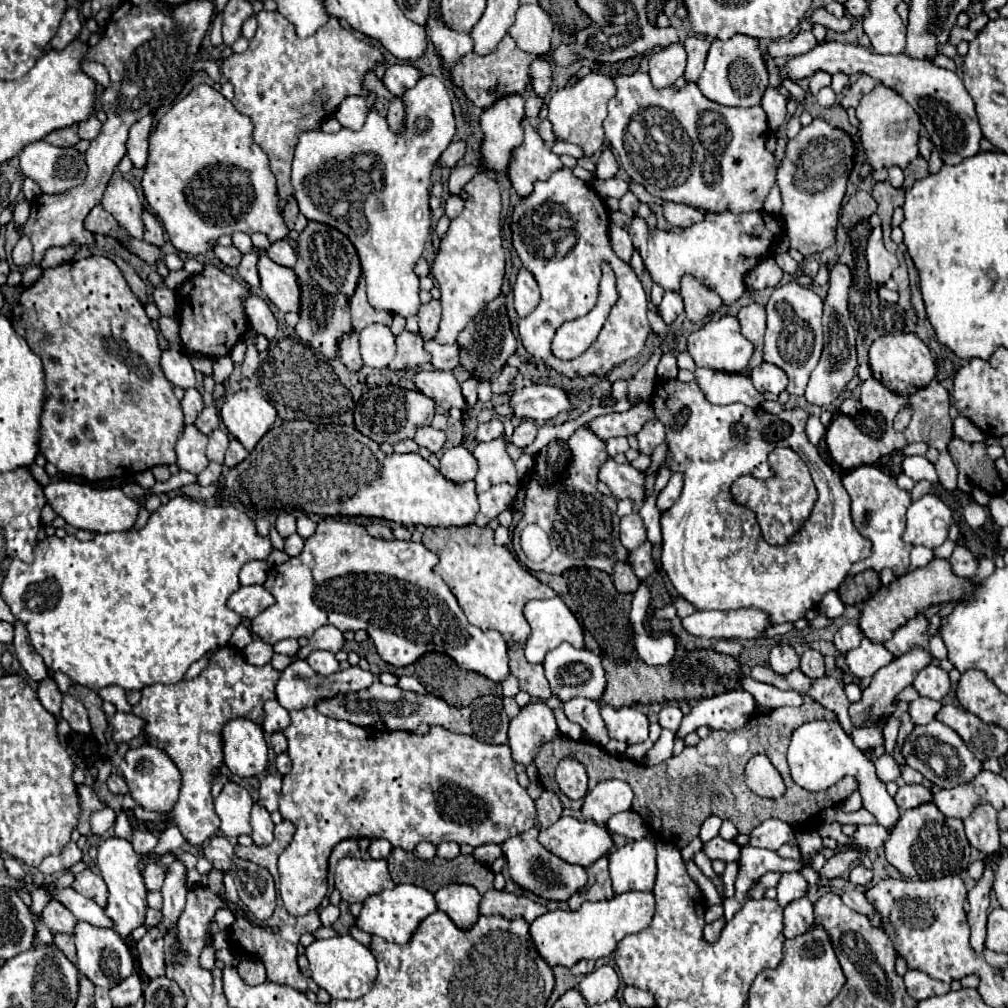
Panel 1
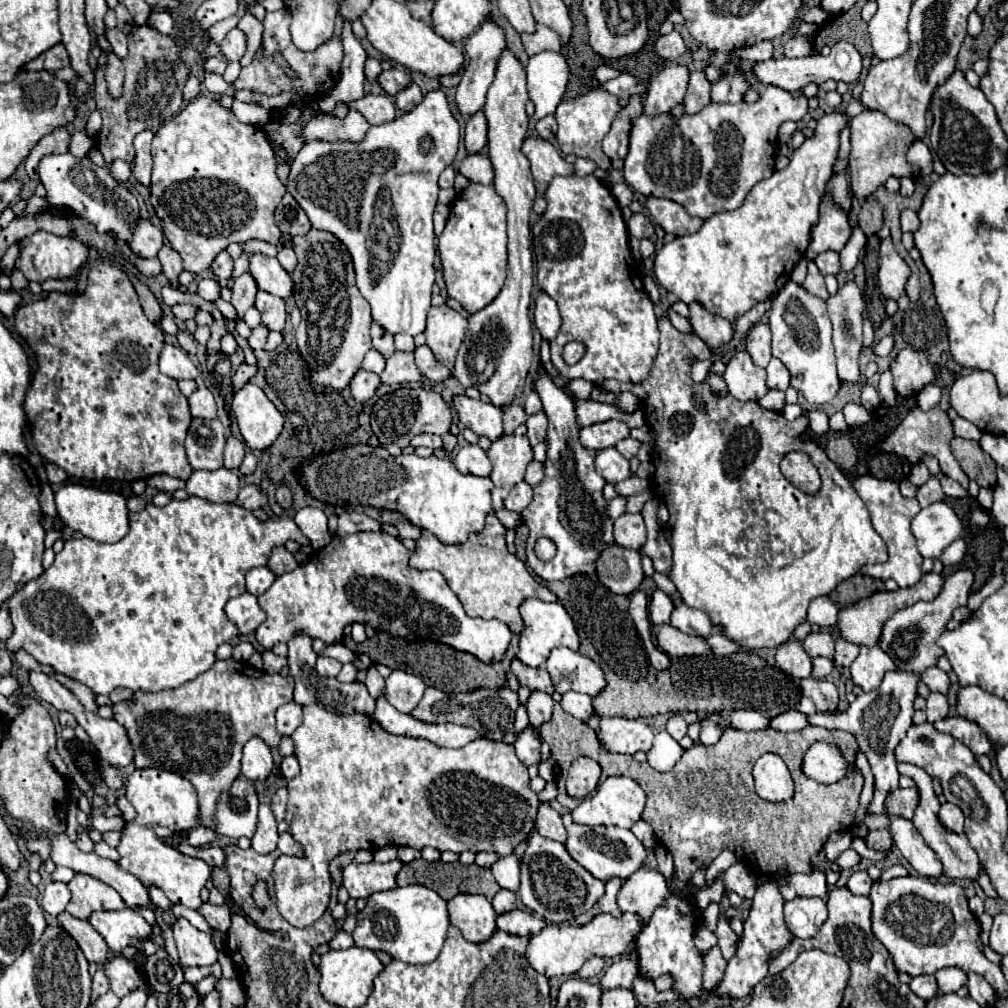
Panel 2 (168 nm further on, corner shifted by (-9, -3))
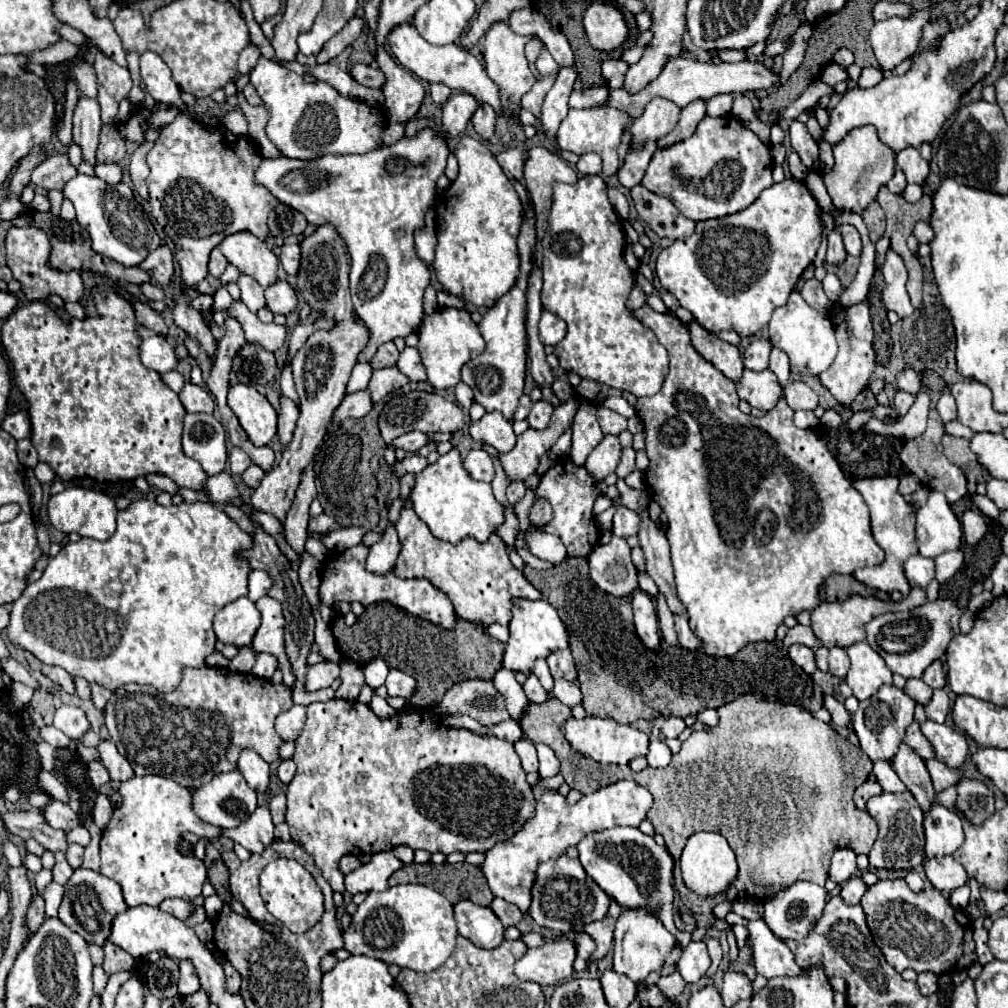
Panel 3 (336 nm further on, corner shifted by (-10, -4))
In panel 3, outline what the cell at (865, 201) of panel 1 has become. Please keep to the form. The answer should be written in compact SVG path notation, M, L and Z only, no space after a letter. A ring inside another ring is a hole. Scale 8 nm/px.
M875 200L873 204L869 204L869 206L861 212L861 216L863 216L863 222L865 222L867 228L869 228L871 242L877 242L877 240L883 236L883 232L885 232L885 214L883 214L879 202Z

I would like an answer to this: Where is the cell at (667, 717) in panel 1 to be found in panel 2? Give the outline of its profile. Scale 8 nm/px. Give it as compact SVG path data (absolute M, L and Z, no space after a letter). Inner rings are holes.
M672 715L670 719L668 719L668 723L666 723L666 731L676 739L676 741L680 741L684 735L686 735L686 721L684 721L684 717L682 715Z

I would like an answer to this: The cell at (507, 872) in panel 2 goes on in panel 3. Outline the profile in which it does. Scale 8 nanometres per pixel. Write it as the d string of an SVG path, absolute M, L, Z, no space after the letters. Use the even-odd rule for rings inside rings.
M619 780L605 788L599 788L583 796L577 804L567 806L559 792L547 790L537 802L535 816L509 840L497 842L489 852L485 852L485 862L481 870L489 882L493 896L519 906L525 914L531 904L531 884L535 880L535 868L539 862L561 856L569 846L575 846L583 836L615 826L639 826L649 808L653 806L649 790L639 786L635 780Z

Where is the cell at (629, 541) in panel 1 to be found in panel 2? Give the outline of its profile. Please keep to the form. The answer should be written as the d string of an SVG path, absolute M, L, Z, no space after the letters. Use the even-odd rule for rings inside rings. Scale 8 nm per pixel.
M624 513L614 521L614 541L622 547L640 549L646 543L646 525L640 513Z

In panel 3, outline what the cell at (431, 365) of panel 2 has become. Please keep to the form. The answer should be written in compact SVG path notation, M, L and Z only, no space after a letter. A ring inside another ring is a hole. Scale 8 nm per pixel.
M405 348L397 360L397 368L413 382L419 380L427 380L425 376L425 366L421 364L421 356L417 352L417 348Z

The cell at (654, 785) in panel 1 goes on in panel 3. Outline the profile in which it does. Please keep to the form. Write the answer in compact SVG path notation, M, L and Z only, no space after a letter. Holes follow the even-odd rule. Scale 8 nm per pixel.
M747 694L741 696L719 710L719 724L713 732L693 732L681 746L681 750L673 755L667 768L651 768L647 766L641 772L629 770L629 766L603 765L581 756L581 752L573 750L561 732L561 724L573 718L571 708L563 706L559 700L551 698L543 704L529 704L527 716L521 722L521 728L527 738L533 742L547 744L561 762L561 776L569 784L571 790L579 790L581 794L591 794L597 787L605 788L619 780L635 780L643 788L653 794L653 808L647 814L647 820L655 826L655 832L665 838L665 844L675 860L673 868L673 886L677 888L683 904L693 914L709 914L715 908L715 898L703 900L699 894L689 890L683 884L679 872L681 852L693 836L693 832L719 832L729 840L739 864L739 872L735 878L735 888L727 892L727 900L735 900L737 896L747 896L755 900L769 900L779 890L793 886L797 880L809 880L819 886L825 886L829 860L833 850L851 848L857 854L869 854L873 842L877 840L877 822L863 810L859 810L853 802L853 792L861 786L871 770L873 762L859 746L847 742L841 734L837 734L829 724L817 720L811 712L805 712L795 705L781 704L776 701L761 700L759 696Z

